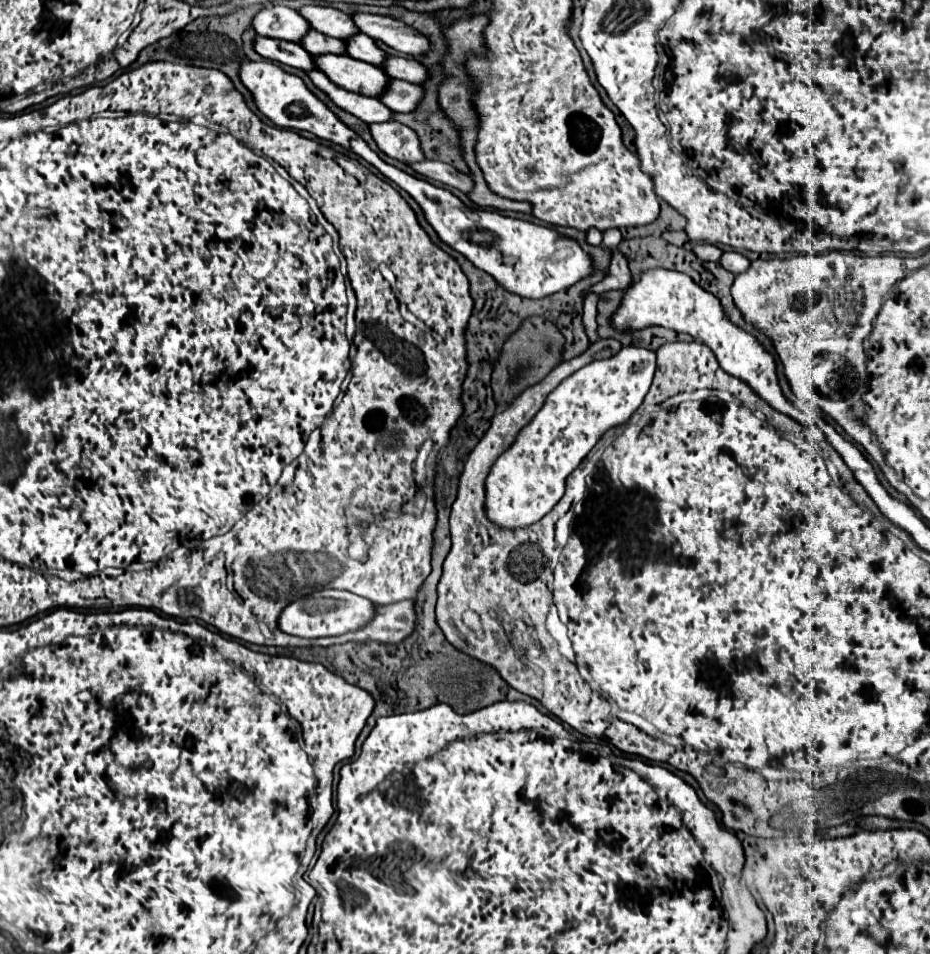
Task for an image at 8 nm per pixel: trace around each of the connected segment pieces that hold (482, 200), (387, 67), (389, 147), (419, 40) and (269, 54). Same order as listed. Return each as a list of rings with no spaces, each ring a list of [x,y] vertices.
[[[463,147],[463,161],[467,163],[471,177],[473,177],[473,189],[469,191],[469,199],[479,205],[479,207],[493,207],[499,211],[521,211],[521,213],[531,213],[529,203],[525,201],[509,201],[509,199],[501,199],[499,195],[493,195],[489,191],[489,187],[485,187],[485,179],[481,175],[481,169],[475,163],[475,151],[467,147]]]
[[[387,55],[385,63],[381,65],[387,77],[393,79],[403,79],[409,83],[421,83],[427,79],[427,69],[417,63],[415,59],[409,57],[399,57],[399,55]]]
[[[385,121],[385,123],[371,123],[369,133],[377,147],[403,163],[415,163],[423,161],[423,151],[419,145],[419,137],[409,127],[397,123],[397,121]]]
[[[355,13],[353,23],[361,33],[369,35],[375,41],[383,41],[387,47],[399,53],[415,57],[423,55],[429,49],[429,41],[399,19],[373,13]]]
[[[257,35],[255,41],[253,41],[253,49],[261,57],[271,59],[275,63],[283,63],[283,65],[297,67],[297,69],[303,69],[303,71],[313,69],[313,57],[305,49],[301,49],[299,43]]]

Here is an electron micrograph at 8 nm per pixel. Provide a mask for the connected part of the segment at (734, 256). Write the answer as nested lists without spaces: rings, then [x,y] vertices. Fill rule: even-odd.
[[[727,251],[721,255],[719,259],[719,265],[723,265],[727,271],[731,273],[739,273],[739,271],[745,271],[749,267],[749,259],[743,257],[741,253],[735,253],[735,251]]]

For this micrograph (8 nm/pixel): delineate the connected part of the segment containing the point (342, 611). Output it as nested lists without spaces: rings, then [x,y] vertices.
[[[321,589],[307,597],[295,599],[289,603],[279,619],[277,625],[287,635],[297,637],[329,637],[329,635],[343,635],[347,631],[361,629],[367,621],[371,621],[375,615],[375,605],[369,603],[369,599],[359,597],[349,591],[337,591],[337,589]]]

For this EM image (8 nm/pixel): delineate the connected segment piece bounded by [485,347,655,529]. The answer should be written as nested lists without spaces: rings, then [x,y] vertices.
[[[623,347],[615,357],[593,361],[585,369],[579,369],[561,385],[553,389],[553,393],[547,395],[545,405],[541,411],[533,417],[533,421],[517,435],[517,441],[509,451],[505,451],[493,465],[493,471],[487,477],[487,513],[493,519],[493,523],[501,527],[525,527],[533,525],[539,519],[543,519],[555,503],[565,493],[565,479],[571,471],[579,467],[579,463],[587,457],[587,453],[595,447],[595,443],[603,437],[605,431],[623,425],[643,403],[643,397],[647,395],[655,371],[655,353],[645,351],[641,347]]]

